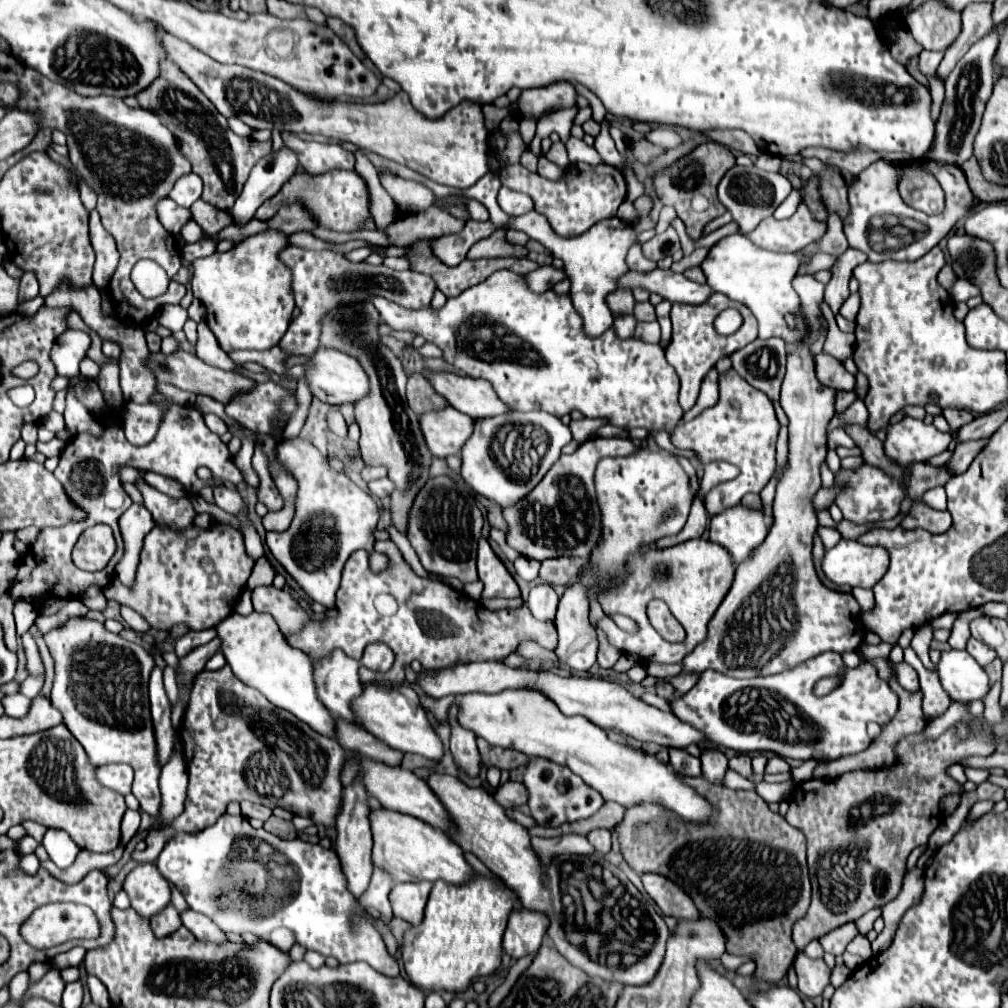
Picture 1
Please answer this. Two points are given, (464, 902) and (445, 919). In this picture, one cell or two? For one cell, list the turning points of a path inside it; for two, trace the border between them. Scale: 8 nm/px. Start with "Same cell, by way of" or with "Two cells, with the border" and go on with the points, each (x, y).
Same cell, by way of (453, 909)

